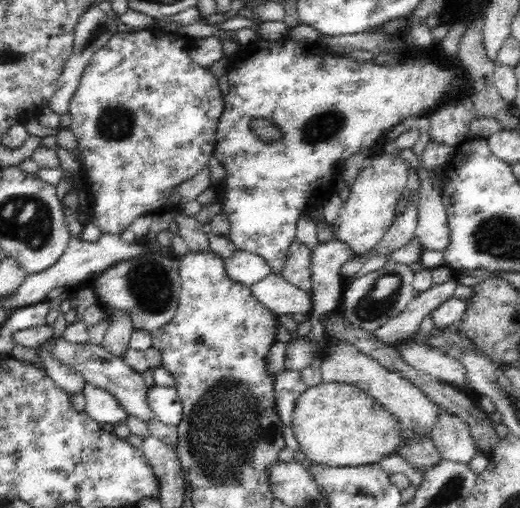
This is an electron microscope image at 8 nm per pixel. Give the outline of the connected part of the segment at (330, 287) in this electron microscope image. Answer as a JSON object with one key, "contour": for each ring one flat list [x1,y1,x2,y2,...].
{"contour":[[332,239,327,242,317,242,317,246,313,248,310,254,310,269,312,280,311,299,313,299,313,310,307,316,308,320,312,323,312,331,307,337,315,340,325,338,323,325,321,324,321,318,323,314,327,314,339,308,339,302,342,301,341,295,345,290,344,280,340,274,340,268,354,257,353,251,349,248,349,245,341,242,337,239]]}

